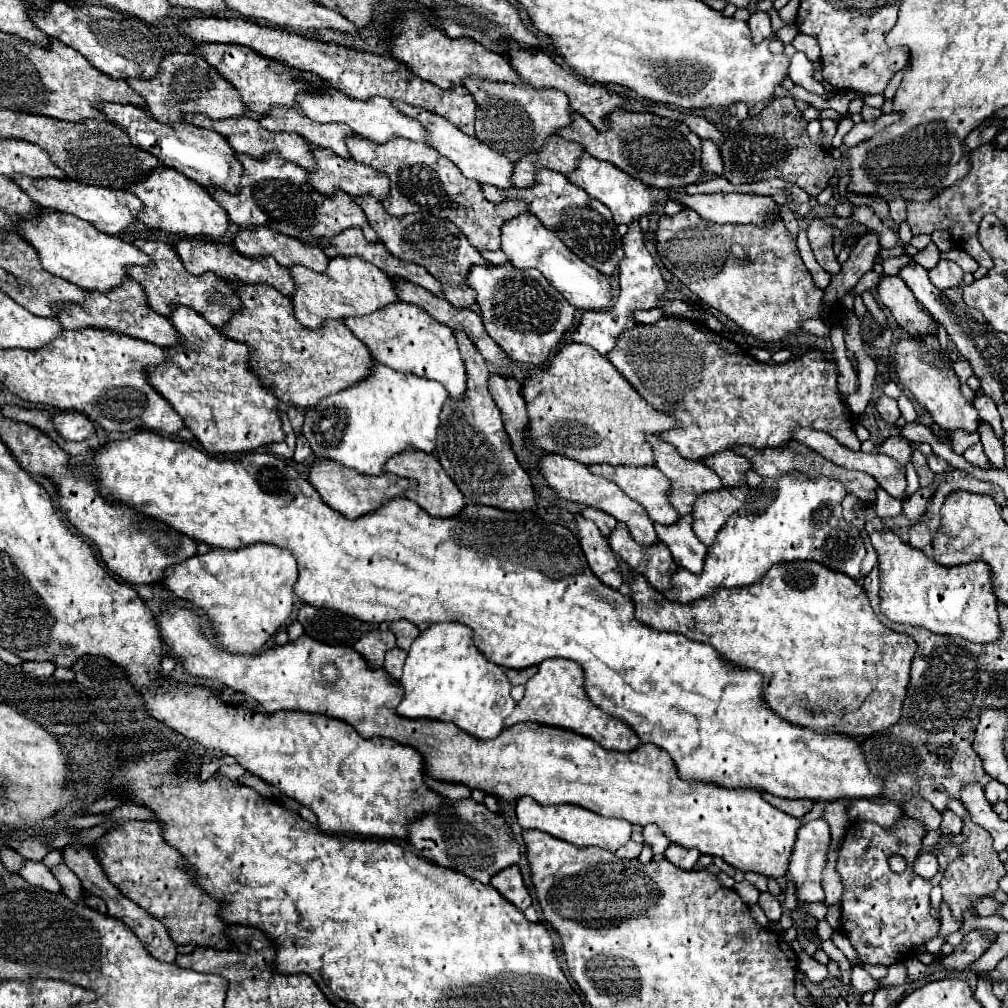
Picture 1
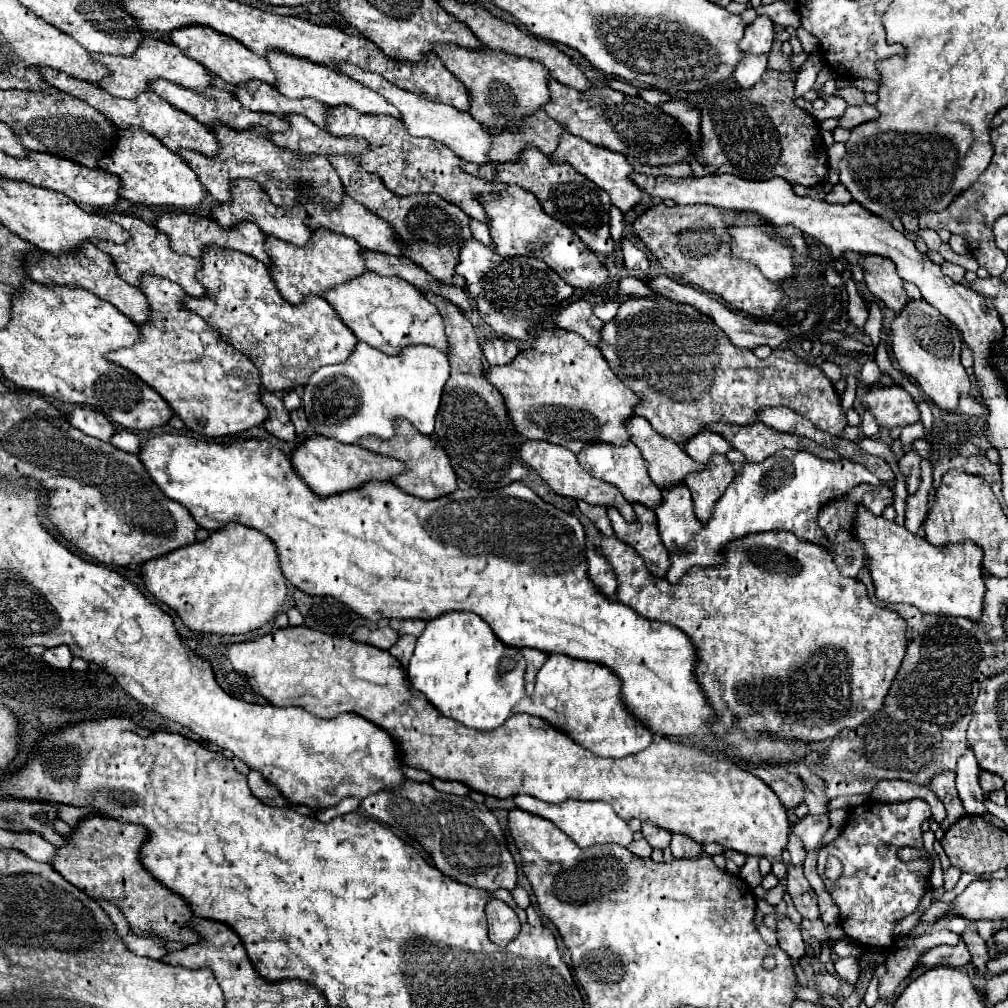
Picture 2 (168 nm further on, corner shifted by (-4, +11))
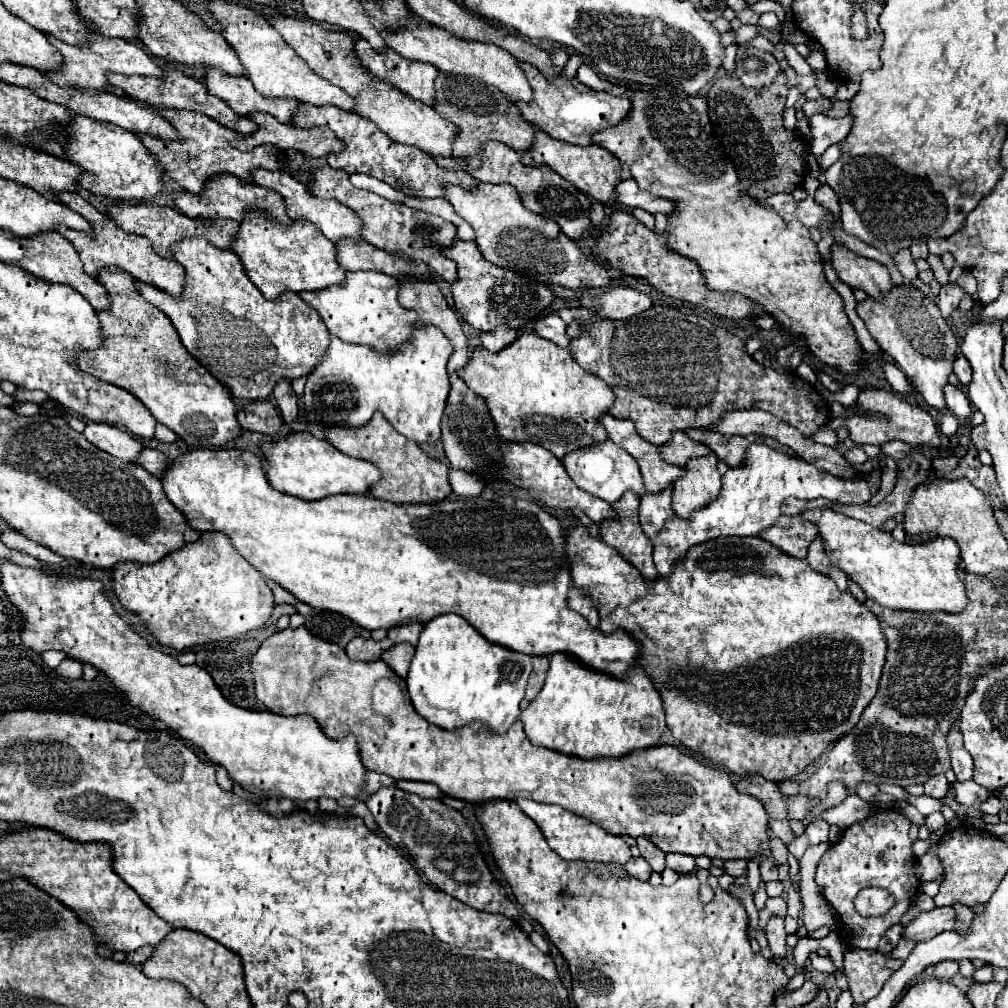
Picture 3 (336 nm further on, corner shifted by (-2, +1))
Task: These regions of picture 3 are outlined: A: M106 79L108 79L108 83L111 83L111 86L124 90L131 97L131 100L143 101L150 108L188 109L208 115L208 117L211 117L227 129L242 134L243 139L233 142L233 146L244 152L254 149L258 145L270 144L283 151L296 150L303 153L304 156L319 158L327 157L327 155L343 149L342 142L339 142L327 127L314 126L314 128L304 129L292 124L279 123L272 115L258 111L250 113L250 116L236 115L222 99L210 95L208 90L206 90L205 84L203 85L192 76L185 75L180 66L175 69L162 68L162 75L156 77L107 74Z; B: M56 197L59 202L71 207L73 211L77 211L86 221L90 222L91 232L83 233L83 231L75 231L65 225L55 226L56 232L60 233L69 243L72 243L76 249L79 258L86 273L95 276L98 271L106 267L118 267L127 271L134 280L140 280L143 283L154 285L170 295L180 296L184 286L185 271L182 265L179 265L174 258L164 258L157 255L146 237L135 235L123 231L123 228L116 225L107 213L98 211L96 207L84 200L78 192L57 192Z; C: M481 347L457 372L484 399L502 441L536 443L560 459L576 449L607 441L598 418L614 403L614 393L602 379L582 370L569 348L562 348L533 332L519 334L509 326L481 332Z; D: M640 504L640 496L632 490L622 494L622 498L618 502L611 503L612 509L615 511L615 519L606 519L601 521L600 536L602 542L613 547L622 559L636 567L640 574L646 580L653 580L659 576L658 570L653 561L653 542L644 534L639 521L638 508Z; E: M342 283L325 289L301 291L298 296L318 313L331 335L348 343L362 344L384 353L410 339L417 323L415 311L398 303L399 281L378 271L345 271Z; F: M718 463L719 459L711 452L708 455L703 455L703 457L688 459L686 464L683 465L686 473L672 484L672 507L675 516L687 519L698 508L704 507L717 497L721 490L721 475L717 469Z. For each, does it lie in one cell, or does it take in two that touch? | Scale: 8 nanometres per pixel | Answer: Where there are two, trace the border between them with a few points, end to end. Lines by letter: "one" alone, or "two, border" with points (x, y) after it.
A: two, border (249, 116), (257, 128), (243, 136)
B: one
C: two, border (519, 334), (514, 340), (499, 350), (490, 351), (484, 346), (481, 347)
D: one
E: one
F: one

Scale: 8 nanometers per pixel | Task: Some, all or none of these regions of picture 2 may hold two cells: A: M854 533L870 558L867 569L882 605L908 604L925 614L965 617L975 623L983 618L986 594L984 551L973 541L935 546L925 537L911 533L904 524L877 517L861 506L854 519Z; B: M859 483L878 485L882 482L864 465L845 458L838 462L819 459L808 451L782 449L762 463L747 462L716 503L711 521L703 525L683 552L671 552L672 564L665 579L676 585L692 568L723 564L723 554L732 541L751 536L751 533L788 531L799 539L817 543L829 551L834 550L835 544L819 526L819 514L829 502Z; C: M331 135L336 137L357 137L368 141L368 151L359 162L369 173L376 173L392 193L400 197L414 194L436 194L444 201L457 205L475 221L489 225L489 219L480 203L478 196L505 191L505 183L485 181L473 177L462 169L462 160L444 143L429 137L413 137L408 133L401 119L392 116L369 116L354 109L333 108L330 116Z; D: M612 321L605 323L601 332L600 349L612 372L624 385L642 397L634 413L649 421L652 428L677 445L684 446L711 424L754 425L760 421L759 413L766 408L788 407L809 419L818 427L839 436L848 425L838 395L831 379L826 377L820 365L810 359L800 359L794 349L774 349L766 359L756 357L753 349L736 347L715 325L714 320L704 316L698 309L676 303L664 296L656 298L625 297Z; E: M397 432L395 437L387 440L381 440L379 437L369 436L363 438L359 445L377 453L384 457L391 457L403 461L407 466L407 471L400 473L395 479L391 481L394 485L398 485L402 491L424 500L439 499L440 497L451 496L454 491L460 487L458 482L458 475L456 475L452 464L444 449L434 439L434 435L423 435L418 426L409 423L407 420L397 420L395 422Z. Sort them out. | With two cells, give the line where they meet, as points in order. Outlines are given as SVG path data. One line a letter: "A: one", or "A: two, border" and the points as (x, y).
A: one
B: one
C: one
D: one
E: one

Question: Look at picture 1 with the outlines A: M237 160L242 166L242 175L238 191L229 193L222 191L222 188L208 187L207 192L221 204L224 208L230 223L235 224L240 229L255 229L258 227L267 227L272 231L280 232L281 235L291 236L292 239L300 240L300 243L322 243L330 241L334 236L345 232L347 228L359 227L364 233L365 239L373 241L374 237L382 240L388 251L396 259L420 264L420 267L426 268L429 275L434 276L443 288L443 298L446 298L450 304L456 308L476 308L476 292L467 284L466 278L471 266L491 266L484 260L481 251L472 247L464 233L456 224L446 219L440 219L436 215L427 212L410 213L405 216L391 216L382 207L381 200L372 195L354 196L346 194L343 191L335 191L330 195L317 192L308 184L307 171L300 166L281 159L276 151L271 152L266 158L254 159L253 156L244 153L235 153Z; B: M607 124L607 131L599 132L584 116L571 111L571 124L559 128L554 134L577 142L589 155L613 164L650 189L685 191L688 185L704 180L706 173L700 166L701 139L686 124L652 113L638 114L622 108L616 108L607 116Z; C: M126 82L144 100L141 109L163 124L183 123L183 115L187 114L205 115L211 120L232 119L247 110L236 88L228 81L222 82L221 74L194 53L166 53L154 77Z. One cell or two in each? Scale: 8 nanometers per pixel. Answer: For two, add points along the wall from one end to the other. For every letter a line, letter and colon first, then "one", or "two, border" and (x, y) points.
A: two, border (352, 197), (362, 209), (374, 236)
B: one
C: one

